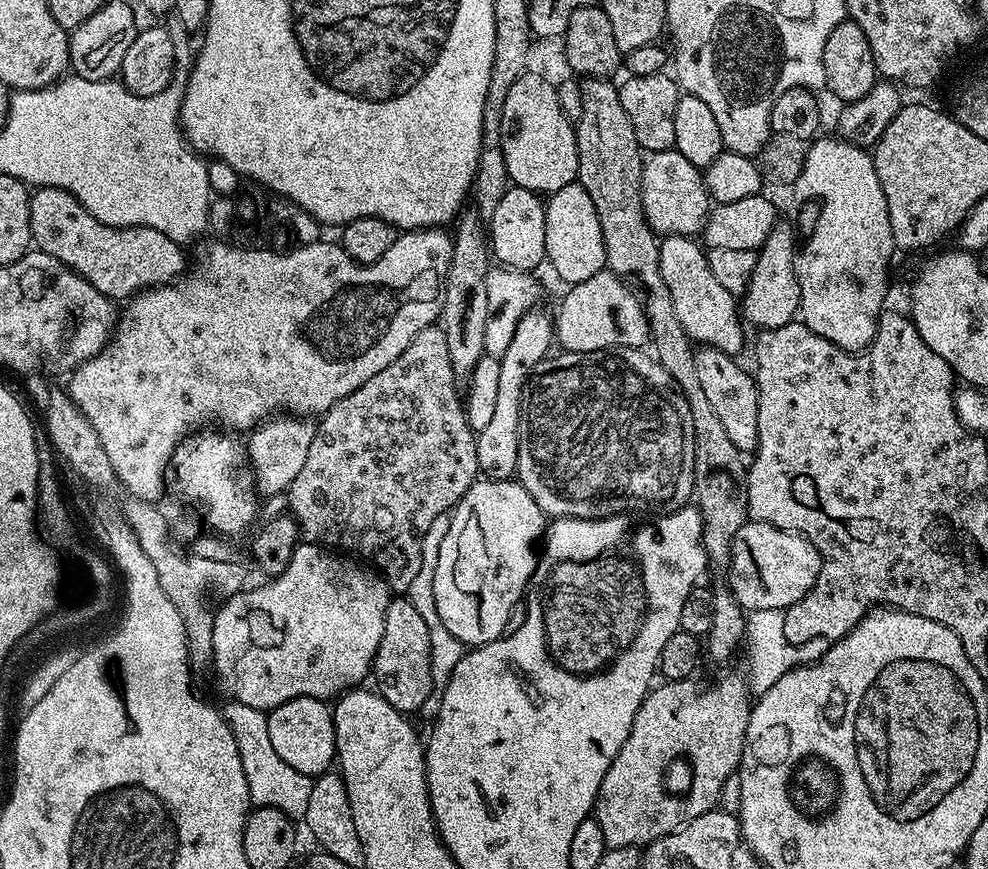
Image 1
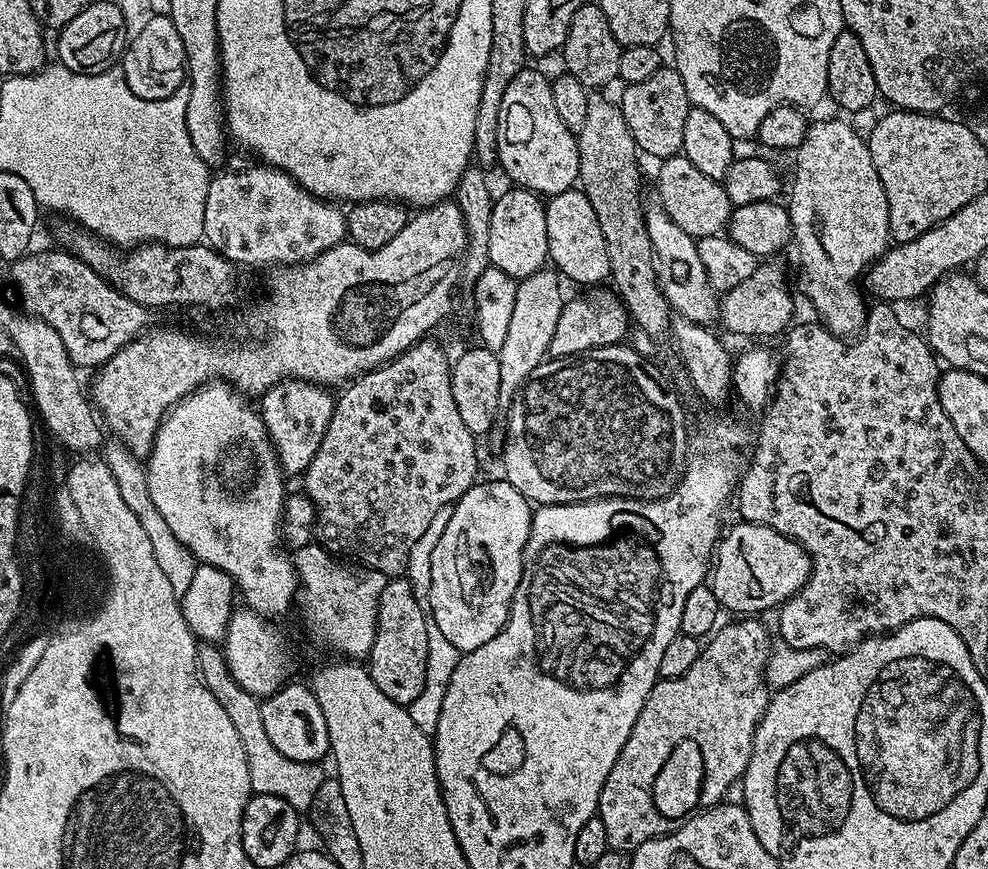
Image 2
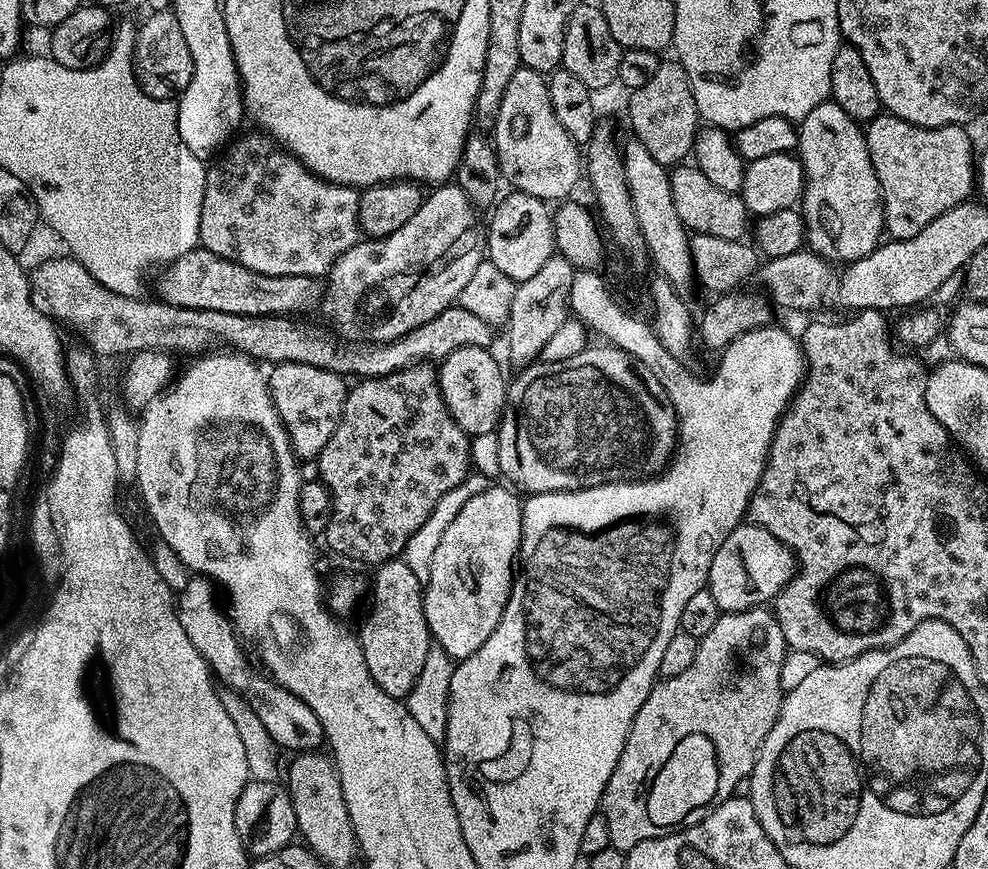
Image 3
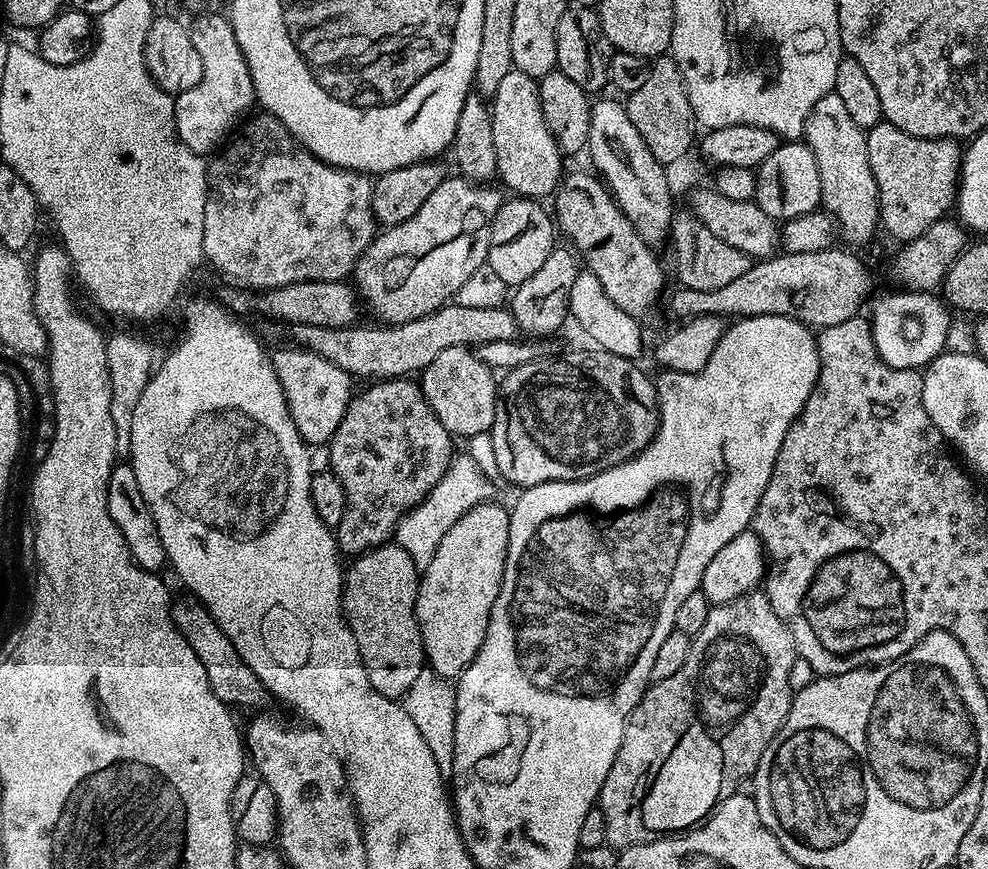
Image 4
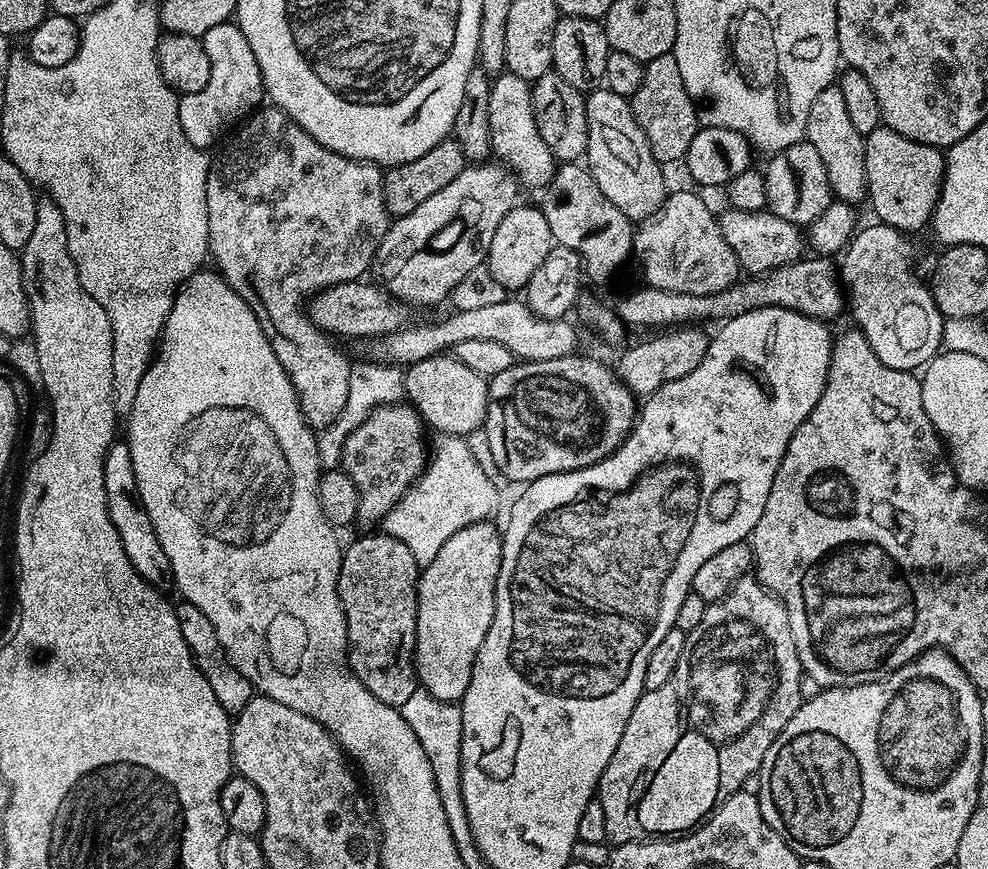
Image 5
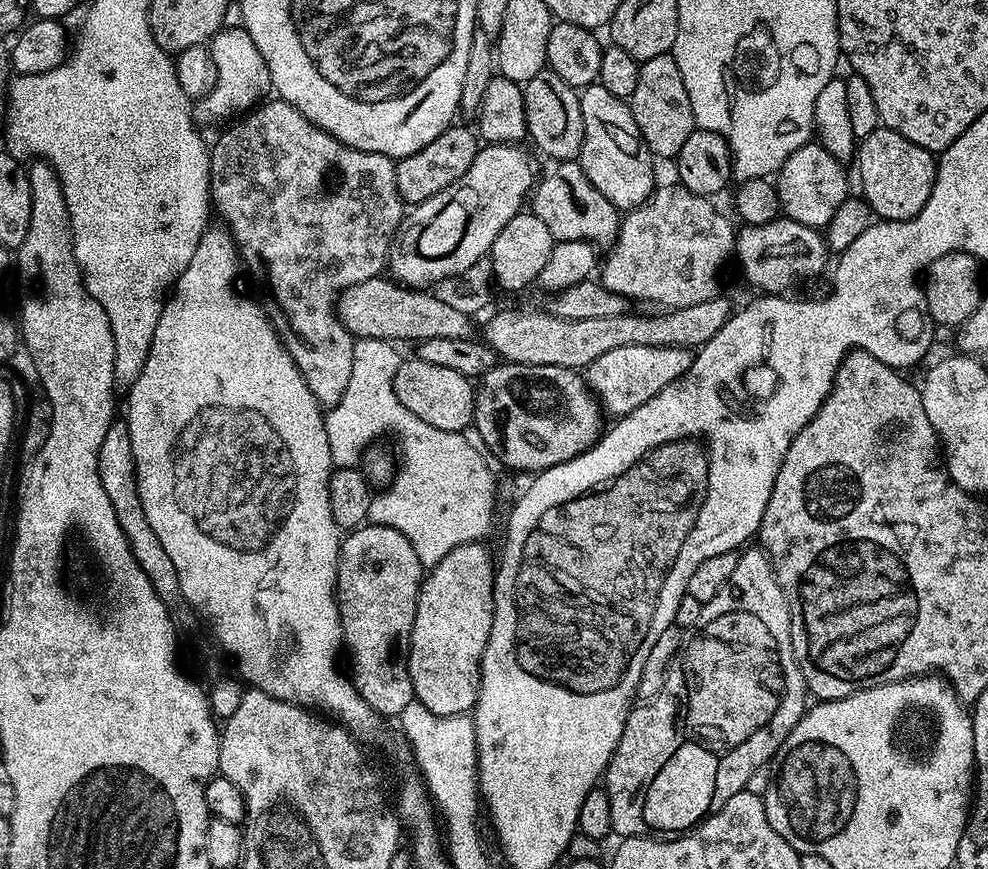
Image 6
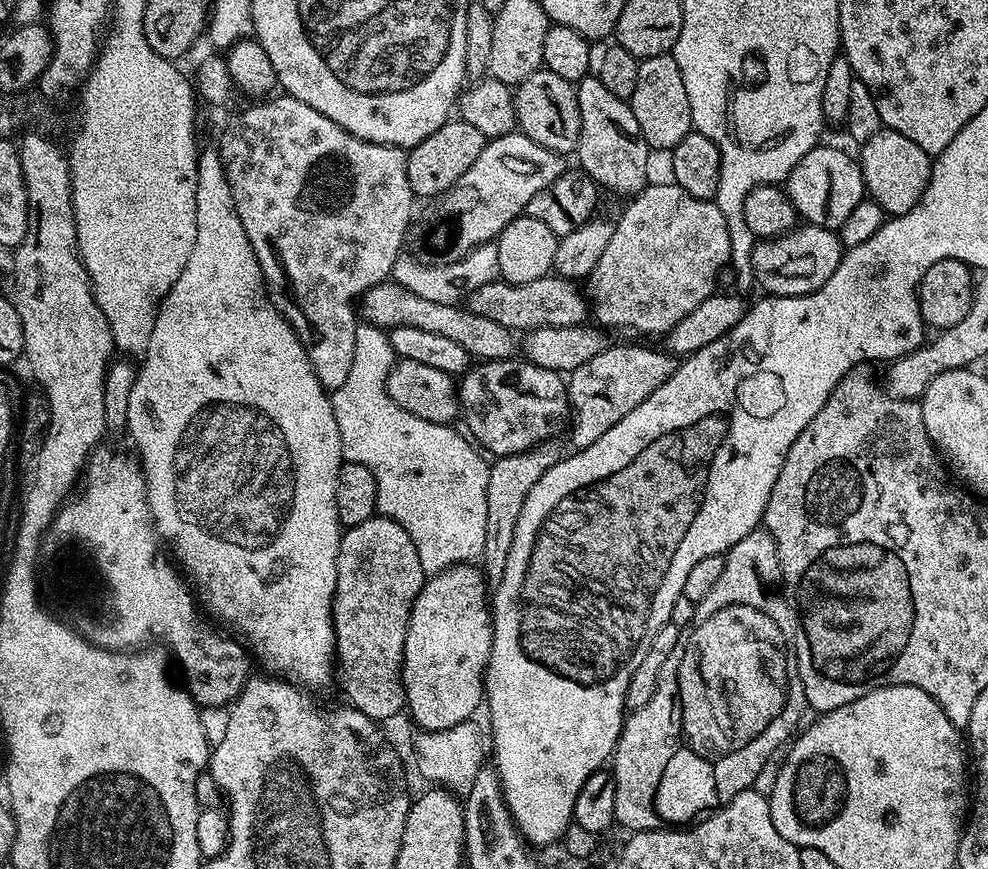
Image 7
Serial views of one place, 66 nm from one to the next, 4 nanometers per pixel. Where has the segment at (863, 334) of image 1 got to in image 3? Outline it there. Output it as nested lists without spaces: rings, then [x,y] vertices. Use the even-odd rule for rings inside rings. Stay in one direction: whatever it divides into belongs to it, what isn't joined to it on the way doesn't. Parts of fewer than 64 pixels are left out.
[[[835,102],[814,106],[814,110],[803,113],[801,120],[798,155],[806,169],[802,215],[807,247],[833,262],[862,258],[875,250],[886,232],[884,199],[880,197],[878,174],[870,162],[865,129]]]

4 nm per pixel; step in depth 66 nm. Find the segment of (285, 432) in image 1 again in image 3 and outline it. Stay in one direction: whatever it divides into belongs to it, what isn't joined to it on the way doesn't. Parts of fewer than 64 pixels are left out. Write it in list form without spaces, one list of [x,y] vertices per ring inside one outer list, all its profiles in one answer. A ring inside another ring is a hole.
[[[302,362],[277,364],[267,373],[268,387],[272,390],[272,401],[284,423],[284,429],[292,443],[292,451],[301,461],[315,461],[320,451],[330,442],[330,434],[342,418],[346,406],[349,381],[336,372],[322,370]]]

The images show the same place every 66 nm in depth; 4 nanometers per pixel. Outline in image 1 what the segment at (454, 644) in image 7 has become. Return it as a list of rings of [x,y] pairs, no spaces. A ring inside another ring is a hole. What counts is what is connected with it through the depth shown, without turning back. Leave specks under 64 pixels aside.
[[[516,478],[477,479],[450,515],[450,530],[438,546],[438,566],[434,566],[434,606],[438,606],[438,618],[446,630],[464,645],[489,644],[505,635],[512,607],[525,599],[546,517]]]

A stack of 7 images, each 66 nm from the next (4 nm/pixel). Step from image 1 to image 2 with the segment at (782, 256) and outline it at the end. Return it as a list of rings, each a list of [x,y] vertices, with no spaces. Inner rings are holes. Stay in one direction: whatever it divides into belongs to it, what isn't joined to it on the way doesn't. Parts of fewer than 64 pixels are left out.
[[[768,258],[757,263],[754,274],[750,278],[745,278],[739,286],[734,286],[734,290],[723,293],[720,302],[719,323],[724,324],[728,332],[733,332],[736,336],[776,336],[787,333],[792,320],[792,292],[788,289],[788,276],[784,273],[782,265],[776,258]]]

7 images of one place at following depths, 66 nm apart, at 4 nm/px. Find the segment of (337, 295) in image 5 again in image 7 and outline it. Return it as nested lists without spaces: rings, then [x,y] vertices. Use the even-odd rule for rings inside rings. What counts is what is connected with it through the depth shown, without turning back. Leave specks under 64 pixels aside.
[[[385,282],[376,284],[364,293],[358,304],[358,312],[363,323],[373,324],[385,330],[396,327],[418,327],[435,334],[442,334],[451,341],[458,342],[472,358],[485,360],[511,360],[517,355],[518,340],[515,340],[513,329],[494,322],[494,318],[482,318],[482,314],[474,314],[460,304],[443,304],[429,302],[426,298],[418,298],[401,284]]]

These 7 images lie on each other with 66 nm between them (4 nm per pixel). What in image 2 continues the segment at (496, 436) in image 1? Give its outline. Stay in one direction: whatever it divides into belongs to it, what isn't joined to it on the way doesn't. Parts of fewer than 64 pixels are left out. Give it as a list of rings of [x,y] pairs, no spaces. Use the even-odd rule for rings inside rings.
[[[541,270],[530,274],[516,285],[514,314],[510,314],[510,326],[498,353],[502,370],[501,405],[511,405],[533,370],[544,363],[549,355],[548,347],[566,301],[565,294],[560,293],[560,282],[562,283],[561,277],[555,271]]]

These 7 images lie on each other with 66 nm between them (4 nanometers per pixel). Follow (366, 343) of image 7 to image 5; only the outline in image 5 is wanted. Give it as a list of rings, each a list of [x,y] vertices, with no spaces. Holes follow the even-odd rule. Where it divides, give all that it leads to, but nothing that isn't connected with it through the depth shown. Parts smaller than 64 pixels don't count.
[[[363,358],[356,360],[350,370],[350,391],[346,393],[346,406],[342,406],[342,414],[338,414],[336,421],[329,428],[323,429],[317,435],[318,458],[321,469],[337,467],[340,464],[340,455],[344,440],[372,411],[382,404],[397,403],[404,396],[405,369],[395,364],[386,364],[379,360]],[[443,434],[431,441],[428,463],[424,473],[406,490],[395,506],[384,515],[383,535],[398,538],[414,554],[414,562],[421,568],[434,562],[438,550],[458,530],[468,524],[487,521],[488,516],[500,504],[500,492],[478,457],[472,453],[469,441],[462,436]]]

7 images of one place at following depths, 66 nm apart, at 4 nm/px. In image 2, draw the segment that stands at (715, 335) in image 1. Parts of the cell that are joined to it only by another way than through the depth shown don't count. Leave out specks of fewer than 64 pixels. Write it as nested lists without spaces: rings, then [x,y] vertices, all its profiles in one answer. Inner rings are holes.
[[[659,202],[647,205],[644,217],[646,230],[650,234],[650,246],[656,255],[656,273],[665,298],[679,315],[690,318],[690,322],[698,322],[712,326],[720,318],[721,297],[710,286],[706,266],[702,266],[702,258],[698,258],[697,237],[686,234]]]

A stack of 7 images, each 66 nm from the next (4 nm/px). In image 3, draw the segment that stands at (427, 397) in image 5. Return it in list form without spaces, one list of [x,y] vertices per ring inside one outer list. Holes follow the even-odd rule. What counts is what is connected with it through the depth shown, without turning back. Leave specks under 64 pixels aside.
[[[462,346],[438,364],[440,389],[446,402],[446,410],[470,438],[491,437],[499,429],[504,413],[504,400],[508,397],[506,376],[504,380],[499,362],[490,353],[488,348],[482,346]]]

